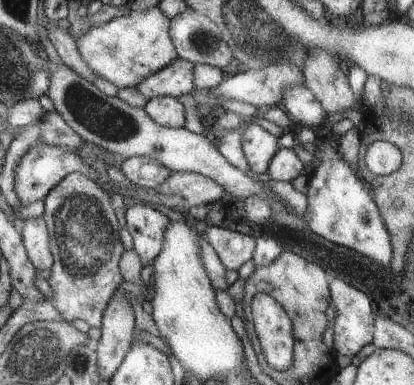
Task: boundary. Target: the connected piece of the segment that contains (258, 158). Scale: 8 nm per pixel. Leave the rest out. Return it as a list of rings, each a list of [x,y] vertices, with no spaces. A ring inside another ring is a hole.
[[[249,123],[242,128],[242,148],[250,169],[258,174],[268,172],[272,157],[278,152],[278,139],[262,126]]]

